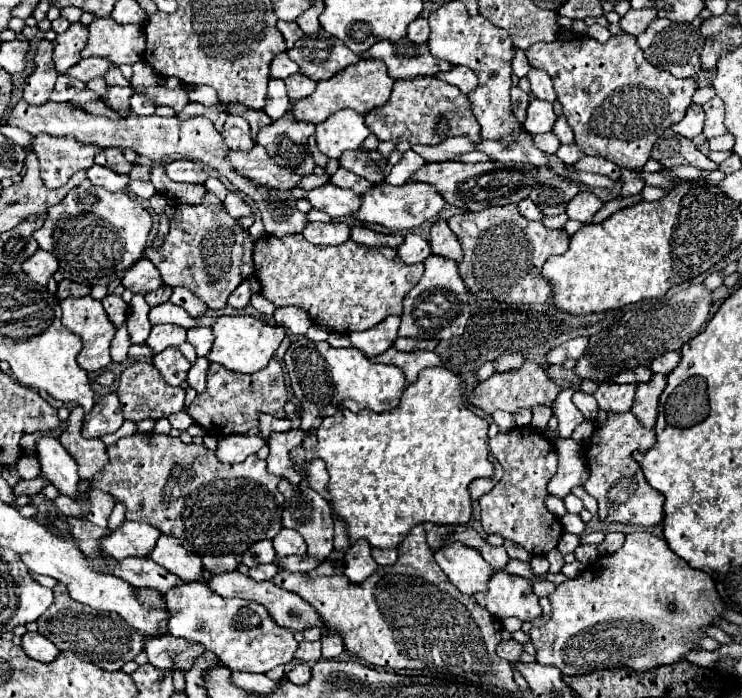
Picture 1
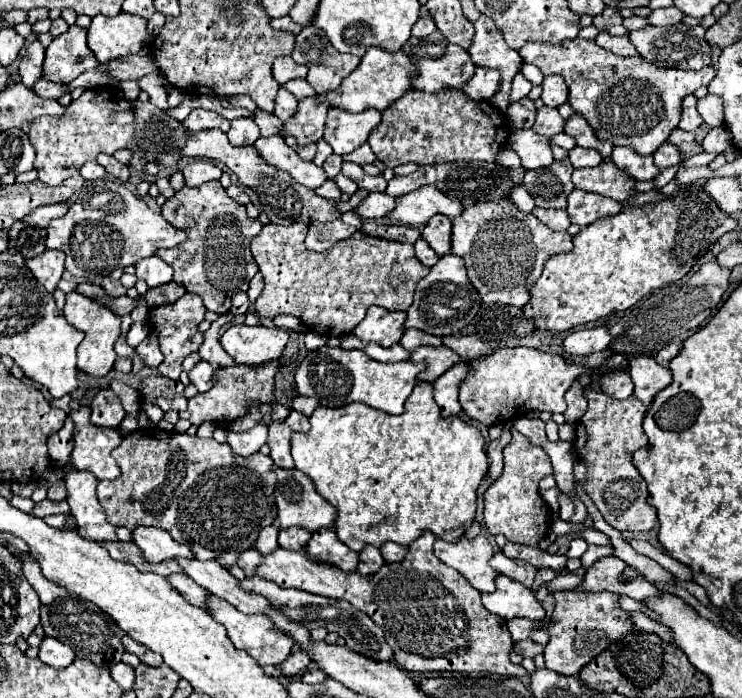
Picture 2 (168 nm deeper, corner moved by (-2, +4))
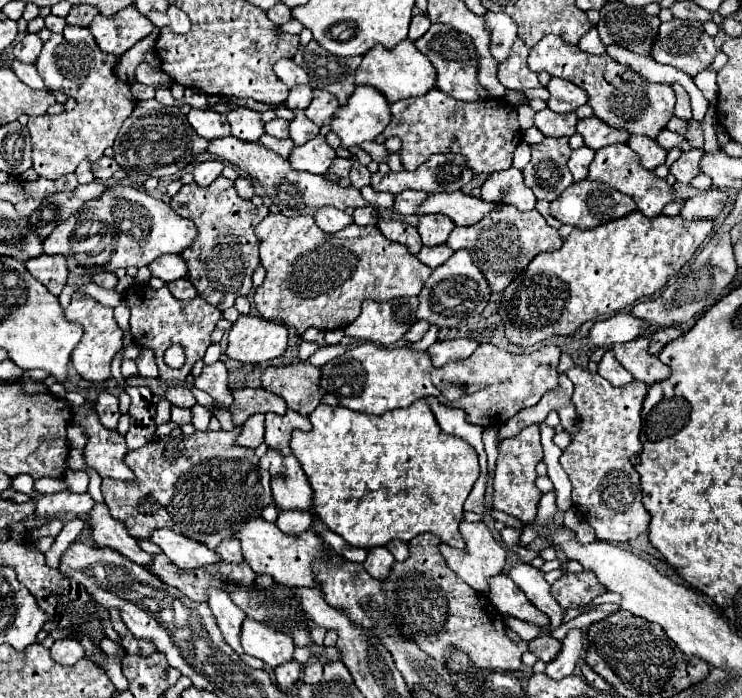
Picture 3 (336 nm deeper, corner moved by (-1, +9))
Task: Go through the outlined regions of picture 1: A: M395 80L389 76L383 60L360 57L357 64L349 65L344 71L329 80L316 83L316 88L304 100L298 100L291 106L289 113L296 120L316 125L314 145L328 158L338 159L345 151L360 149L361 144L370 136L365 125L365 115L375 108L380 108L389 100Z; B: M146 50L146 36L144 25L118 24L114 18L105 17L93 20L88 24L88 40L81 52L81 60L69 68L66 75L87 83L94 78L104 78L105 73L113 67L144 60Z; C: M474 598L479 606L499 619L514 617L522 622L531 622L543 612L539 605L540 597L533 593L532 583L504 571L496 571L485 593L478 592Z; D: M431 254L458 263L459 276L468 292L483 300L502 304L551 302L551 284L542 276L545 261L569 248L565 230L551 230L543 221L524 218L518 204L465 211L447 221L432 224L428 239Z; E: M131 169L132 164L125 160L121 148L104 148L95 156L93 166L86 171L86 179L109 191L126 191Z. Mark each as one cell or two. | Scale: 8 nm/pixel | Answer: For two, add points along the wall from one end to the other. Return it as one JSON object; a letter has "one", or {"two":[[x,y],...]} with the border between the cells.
{"A":{"two":[[364,115],[353,109],[344,108],[333,112],[315,124]]},"B":{"two":[[82,59],[84,57],[100,56],[109,59],[116,66]]},"C":"one","D":{"two":[[447,221],[446,224],[458,239],[462,251],[462,257],[457,262]]},"E":{"two":[[94,164],[99,163],[127,175]]}}

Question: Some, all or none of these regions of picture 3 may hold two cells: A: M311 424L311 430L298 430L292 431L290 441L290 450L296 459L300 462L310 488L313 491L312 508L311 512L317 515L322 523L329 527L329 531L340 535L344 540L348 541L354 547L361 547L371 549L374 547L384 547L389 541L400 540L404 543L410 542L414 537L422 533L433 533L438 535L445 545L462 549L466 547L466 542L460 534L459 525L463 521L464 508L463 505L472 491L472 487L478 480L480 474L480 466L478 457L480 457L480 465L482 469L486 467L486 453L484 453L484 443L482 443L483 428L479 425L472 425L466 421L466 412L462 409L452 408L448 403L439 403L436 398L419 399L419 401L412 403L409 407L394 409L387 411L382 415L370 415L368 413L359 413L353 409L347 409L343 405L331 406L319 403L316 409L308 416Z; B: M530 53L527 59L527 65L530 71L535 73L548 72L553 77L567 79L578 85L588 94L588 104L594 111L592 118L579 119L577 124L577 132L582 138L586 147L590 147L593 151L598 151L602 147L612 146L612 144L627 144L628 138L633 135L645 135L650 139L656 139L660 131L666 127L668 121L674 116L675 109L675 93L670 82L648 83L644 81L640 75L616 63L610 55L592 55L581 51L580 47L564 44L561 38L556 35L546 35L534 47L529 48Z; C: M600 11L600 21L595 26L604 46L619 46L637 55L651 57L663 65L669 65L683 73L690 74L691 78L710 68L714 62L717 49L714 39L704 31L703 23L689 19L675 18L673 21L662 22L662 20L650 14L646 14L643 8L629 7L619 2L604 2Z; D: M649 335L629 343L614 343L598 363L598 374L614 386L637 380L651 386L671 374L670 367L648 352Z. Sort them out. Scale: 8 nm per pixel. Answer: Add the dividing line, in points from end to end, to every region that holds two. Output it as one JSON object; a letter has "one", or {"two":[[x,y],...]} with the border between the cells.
{"A":{"two":[[425,399],[437,424],[446,433],[455,434],[463,438],[475,450],[478,456]]},"B":{"two":[[594,116],[597,116],[610,126],[624,127],[630,134]]},"C":{"two":[[663,22],[655,33],[656,36],[651,46],[651,56]]},"D":{"two":[[611,350],[615,358],[634,379]]}}

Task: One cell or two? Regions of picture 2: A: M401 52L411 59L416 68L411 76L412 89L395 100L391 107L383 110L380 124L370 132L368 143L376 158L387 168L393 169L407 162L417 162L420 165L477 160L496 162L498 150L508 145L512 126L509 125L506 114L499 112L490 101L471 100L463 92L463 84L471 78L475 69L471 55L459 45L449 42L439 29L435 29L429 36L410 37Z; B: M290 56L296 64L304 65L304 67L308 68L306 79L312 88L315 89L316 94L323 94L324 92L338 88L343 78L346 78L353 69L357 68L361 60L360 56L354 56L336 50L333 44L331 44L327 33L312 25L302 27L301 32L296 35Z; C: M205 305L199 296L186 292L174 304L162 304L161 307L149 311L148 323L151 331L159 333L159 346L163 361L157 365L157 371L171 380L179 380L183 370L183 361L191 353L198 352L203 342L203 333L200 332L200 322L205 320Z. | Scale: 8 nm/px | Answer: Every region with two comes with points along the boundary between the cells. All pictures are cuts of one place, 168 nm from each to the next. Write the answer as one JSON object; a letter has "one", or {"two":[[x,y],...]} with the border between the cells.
{"A":{"two":[[412,89],[421,89],[423,91],[439,91],[443,87],[459,87],[461,89]]},"B":"one","C":"one"}

